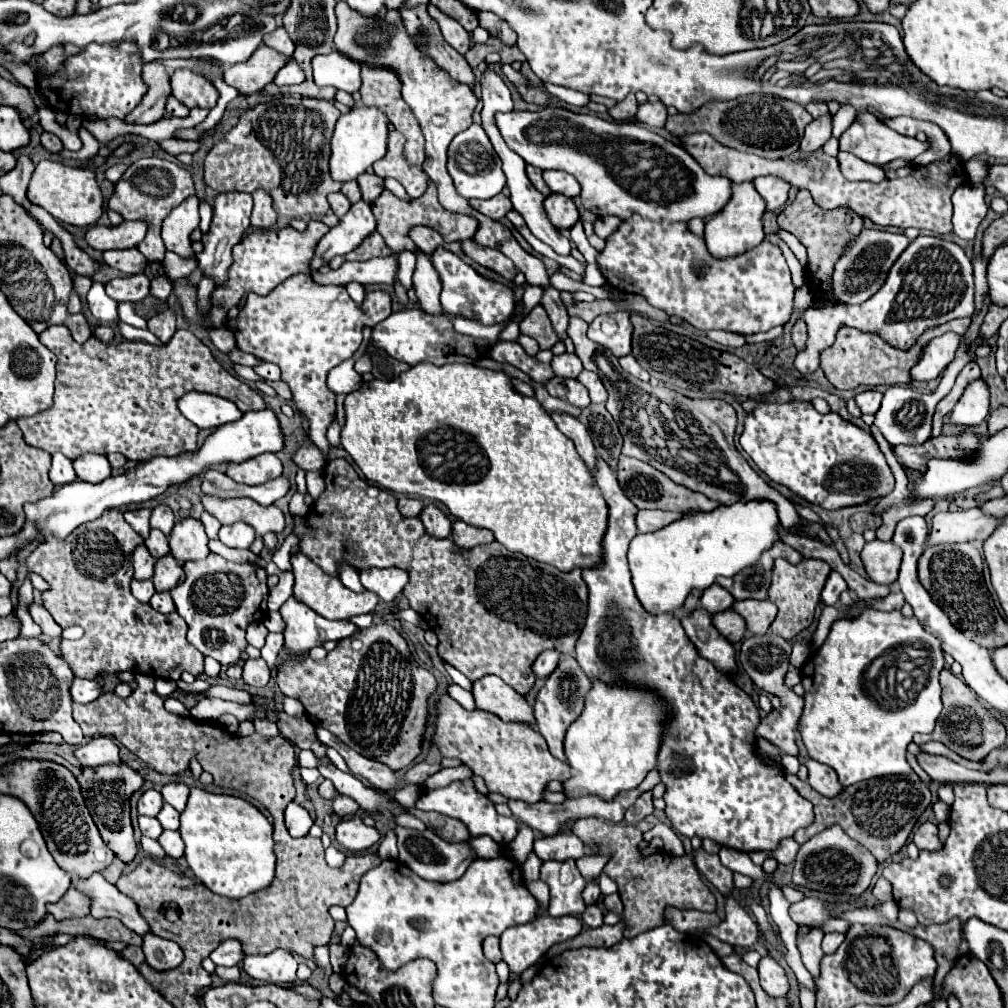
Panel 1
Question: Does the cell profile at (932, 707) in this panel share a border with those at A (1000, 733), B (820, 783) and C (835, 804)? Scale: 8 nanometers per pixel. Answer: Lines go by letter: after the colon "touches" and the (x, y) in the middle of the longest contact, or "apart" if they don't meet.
A: touches (940, 710)
B: touches (830, 767)
C: touches (878, 776)

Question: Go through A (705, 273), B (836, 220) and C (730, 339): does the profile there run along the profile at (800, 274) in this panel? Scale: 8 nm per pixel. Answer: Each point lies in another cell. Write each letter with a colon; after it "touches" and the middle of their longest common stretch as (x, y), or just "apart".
A: touches (784, 259)
B: touches (806, 273)
C: apart

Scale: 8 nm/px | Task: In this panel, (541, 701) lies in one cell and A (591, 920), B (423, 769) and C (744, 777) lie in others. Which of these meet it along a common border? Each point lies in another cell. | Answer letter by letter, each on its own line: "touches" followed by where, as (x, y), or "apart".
A: apart
B: apart
C: touches (582, 668)

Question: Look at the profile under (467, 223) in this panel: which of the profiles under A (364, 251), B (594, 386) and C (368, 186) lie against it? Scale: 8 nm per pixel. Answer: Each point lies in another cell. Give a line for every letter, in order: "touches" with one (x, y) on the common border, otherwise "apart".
A: touches (384, 241)
B: apart
C: touches (378, 195)

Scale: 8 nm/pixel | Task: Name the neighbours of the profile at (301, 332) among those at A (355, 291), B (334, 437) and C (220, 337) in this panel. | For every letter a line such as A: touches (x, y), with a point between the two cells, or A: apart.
A: touches (353, 299)
B: touches (326, 432)
C: touches (235, 341)

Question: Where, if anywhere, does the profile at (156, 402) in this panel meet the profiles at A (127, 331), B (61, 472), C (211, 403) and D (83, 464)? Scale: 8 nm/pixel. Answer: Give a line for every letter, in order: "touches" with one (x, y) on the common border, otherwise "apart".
A: touches (144, 341)
B: touches (63, 454)
C: touches (208, 393)
D: touches (89, 452)

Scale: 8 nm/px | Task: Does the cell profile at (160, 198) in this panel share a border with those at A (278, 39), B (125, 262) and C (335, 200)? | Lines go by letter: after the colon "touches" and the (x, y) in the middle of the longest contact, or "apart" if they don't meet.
A: apart
B: touches (142, 255)
C: apart

